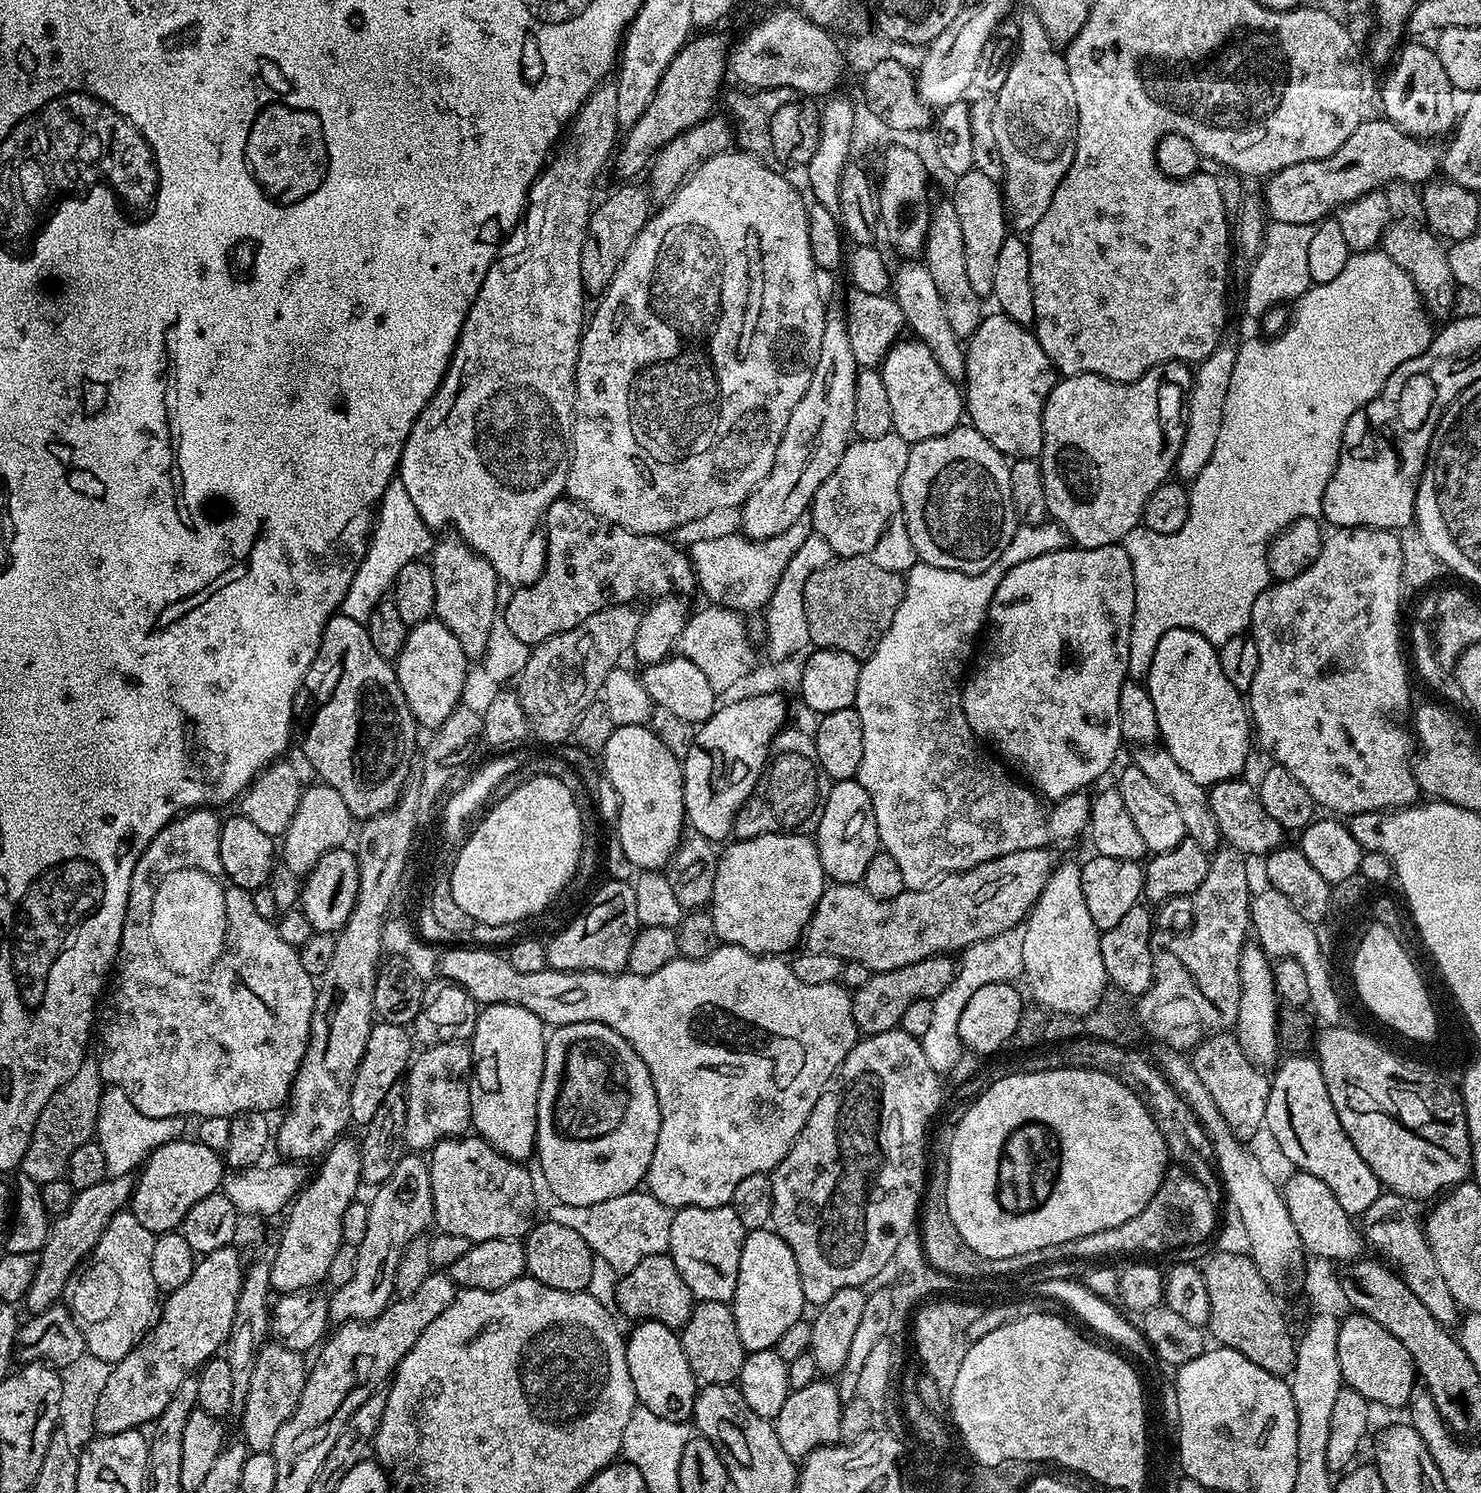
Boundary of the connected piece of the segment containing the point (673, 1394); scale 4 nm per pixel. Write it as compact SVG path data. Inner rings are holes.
M641 1320L636 1328L626 1336L628 1349L626 1350L626 1366L630 1370L630 1382L634 1382L636 1399L639 1407L650 1410L650 1414L658 1414L666 1422L683 1424L692 1420L692 1411L698 1391L698 1381L690 1370L690 1362L686 1362L686 1354L682 1350L679 1335L657 1320Z

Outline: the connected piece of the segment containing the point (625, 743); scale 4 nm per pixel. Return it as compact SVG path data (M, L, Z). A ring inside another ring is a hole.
M643 724L616 727L602 753L602 772L606 780L612 783L612 788L620 799L620 821L617 822L616 828L620 831L620 848L624 851L625 858L636 870L663 869L672 859L676 847L680 844L680 837L686 831L684 769L681 757L670 754L670 750L666 750L662 742L658 742L651 728Z

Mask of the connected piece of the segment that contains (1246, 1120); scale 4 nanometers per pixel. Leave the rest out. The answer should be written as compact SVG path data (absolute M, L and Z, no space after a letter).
M1222 1031L1204 1037L1195 1048L1191 1049L1190 1061L1194 1071L1202 1073L1210 1097L1238 1139L1247 1141L1248 1136L1254 1135L1259 1128L1261 1131L1266 1114L1270 1080L1267 1075L1263 1076L1260 1073L1263 1071L1244 1055L1235 1035Z

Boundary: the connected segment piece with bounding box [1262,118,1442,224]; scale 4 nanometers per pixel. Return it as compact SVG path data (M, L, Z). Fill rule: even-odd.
M1386 118L1379 119L1361 120L1358 130L1334 155L1298 162L1267 177L1262 195L1267 215L1277 224L1316 224L1359 196L1383 189L1395 180L1417 186L1429 183L1441 167L1441 149L1427 139L1406 134Z

